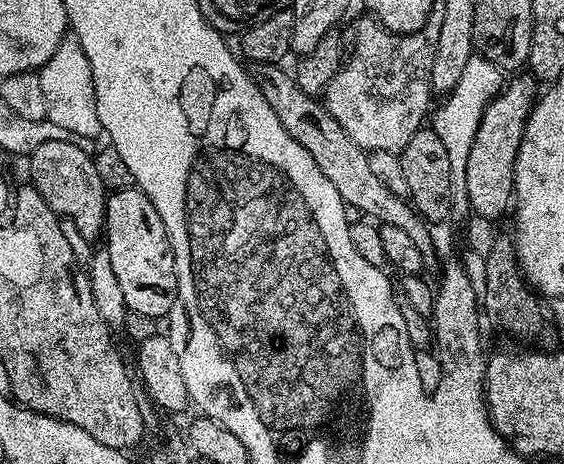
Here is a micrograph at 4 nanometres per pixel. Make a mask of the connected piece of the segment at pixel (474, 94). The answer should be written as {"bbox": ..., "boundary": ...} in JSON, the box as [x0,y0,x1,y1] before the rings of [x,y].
{"bbox":[432,53,504,193],"boundary":[[[476,53],[468,61],[468,65],[464,65],[464,70],[460,72],[460,81],[456,81],[454,88],[443,98],[446,100],[439,107],[437,104],[433,108],[432,126],[436,137],[440,137],[440,142],[444,144],[444,150],[448,153],[448,166],[452,169],[452,189],[456,193],[465,192],[466,170],[472,153],[472,141],[476,141],[478,136],[480,117],[484,117],[488,105],[493,103],[494,98],[502,94],[504,86],[502,75],[503,68]]]}

